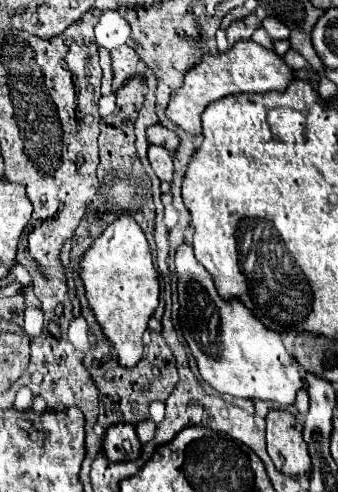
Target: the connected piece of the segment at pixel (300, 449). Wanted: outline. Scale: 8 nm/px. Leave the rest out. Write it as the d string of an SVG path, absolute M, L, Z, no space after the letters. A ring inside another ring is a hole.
M271 410L267 414L267 452L277 470L289 476L301 476L309 472L309 452L301 436L297 418L285 410Z

